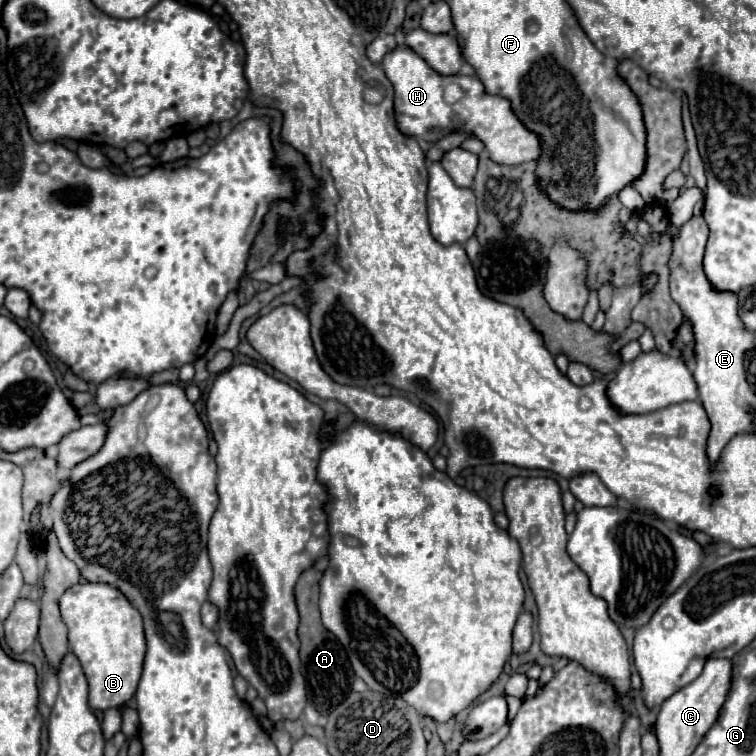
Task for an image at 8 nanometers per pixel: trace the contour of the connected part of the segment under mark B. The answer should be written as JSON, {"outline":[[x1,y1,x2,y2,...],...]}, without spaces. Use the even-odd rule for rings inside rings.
{"outline":[[79,582,67,588,59,606,69,628,71,650,81,660,89,682,89,706,93,710,121,708,135,694,143,670,145,634,141,614,117,588,101,582]]}

